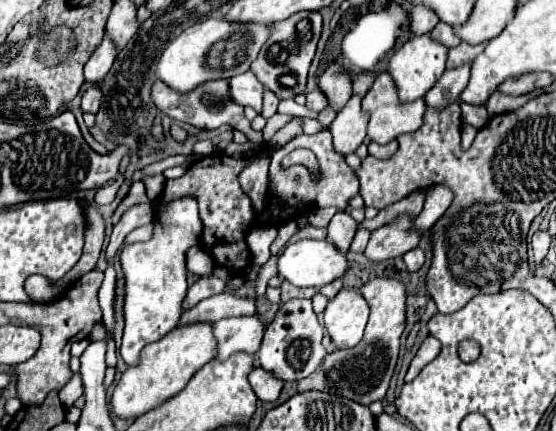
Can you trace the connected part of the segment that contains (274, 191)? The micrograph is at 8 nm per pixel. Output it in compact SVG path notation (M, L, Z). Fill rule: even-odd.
M321 130L313 136L307 136L307 134L299 134L295 136L291 142L287 142L283 148L279 148L275 154L271 154L271 166L269 166L269 176L271 176L271 218L265 218L267 214L259 216L257 222L261 224L269 224L269 222L279 222L279 216L283 218L283 210L285 206L289 206L289 214L293 210L297 212L303 212L307 210L307 202L315 202L319 208L339 208L339 210L349 210L349 200L353 196L359 194L359 178L355 174L353 168L347 166L347 162L343 158L339 158L335 152L333 152L333 146L331 146L331 134L329 130ZM295 148L309 148L315 152L317 156L317 164L319 164L319 170L321 170L321 176L315 178L311 176L311 172L301 166L301 164L295 164L291 168L283 168L281 166L281 160ZM295 206L295 208L293 208Z

